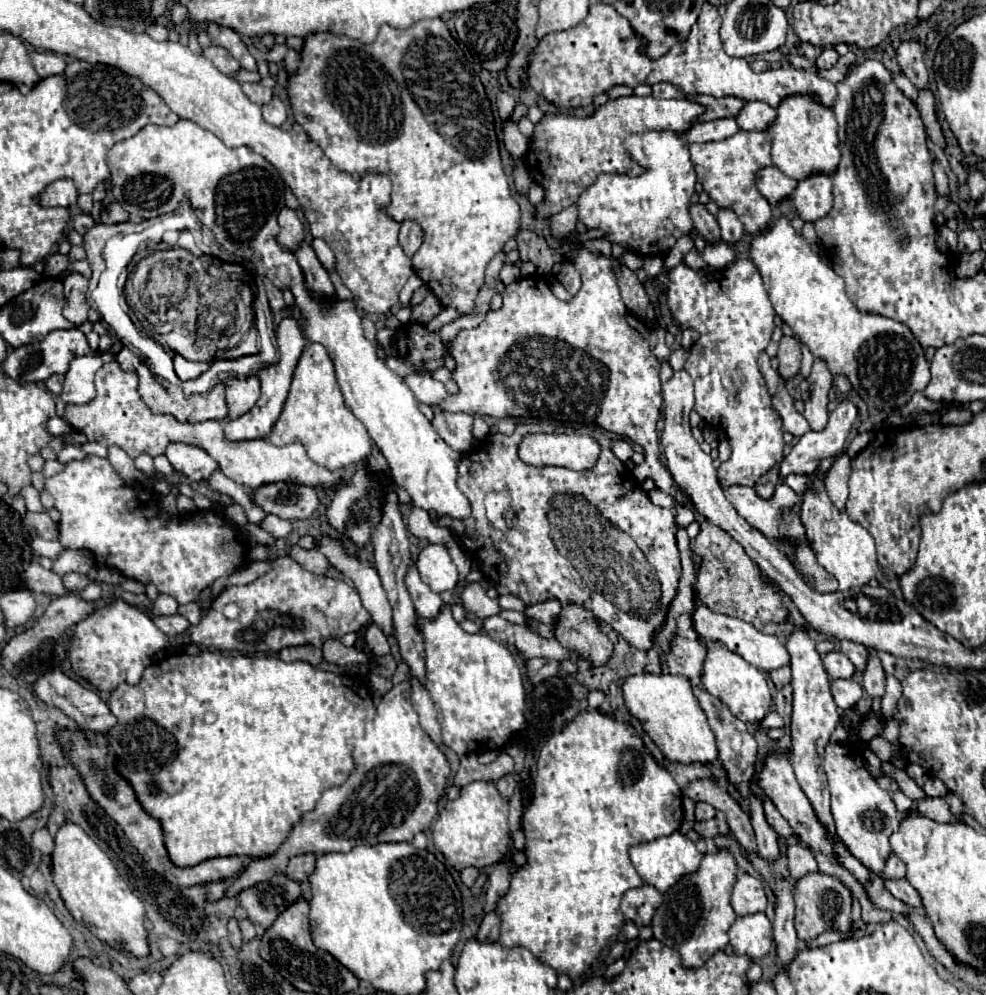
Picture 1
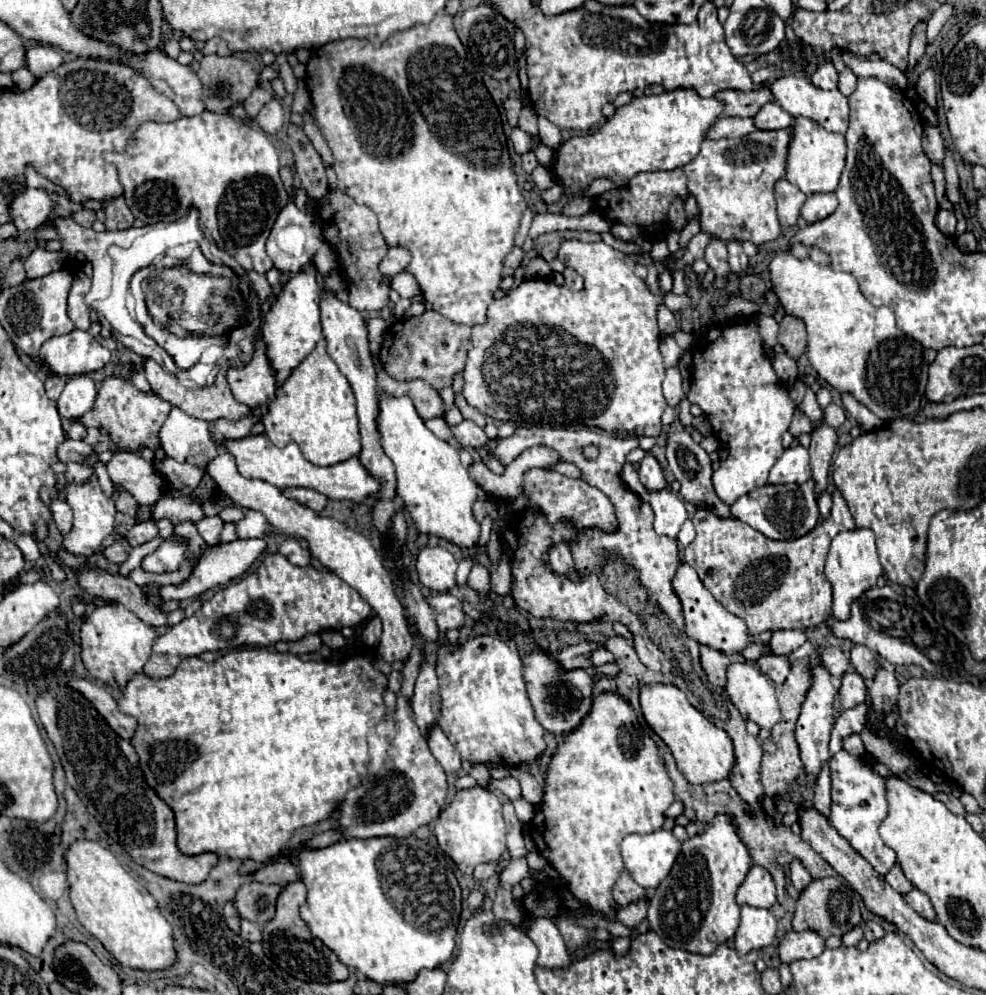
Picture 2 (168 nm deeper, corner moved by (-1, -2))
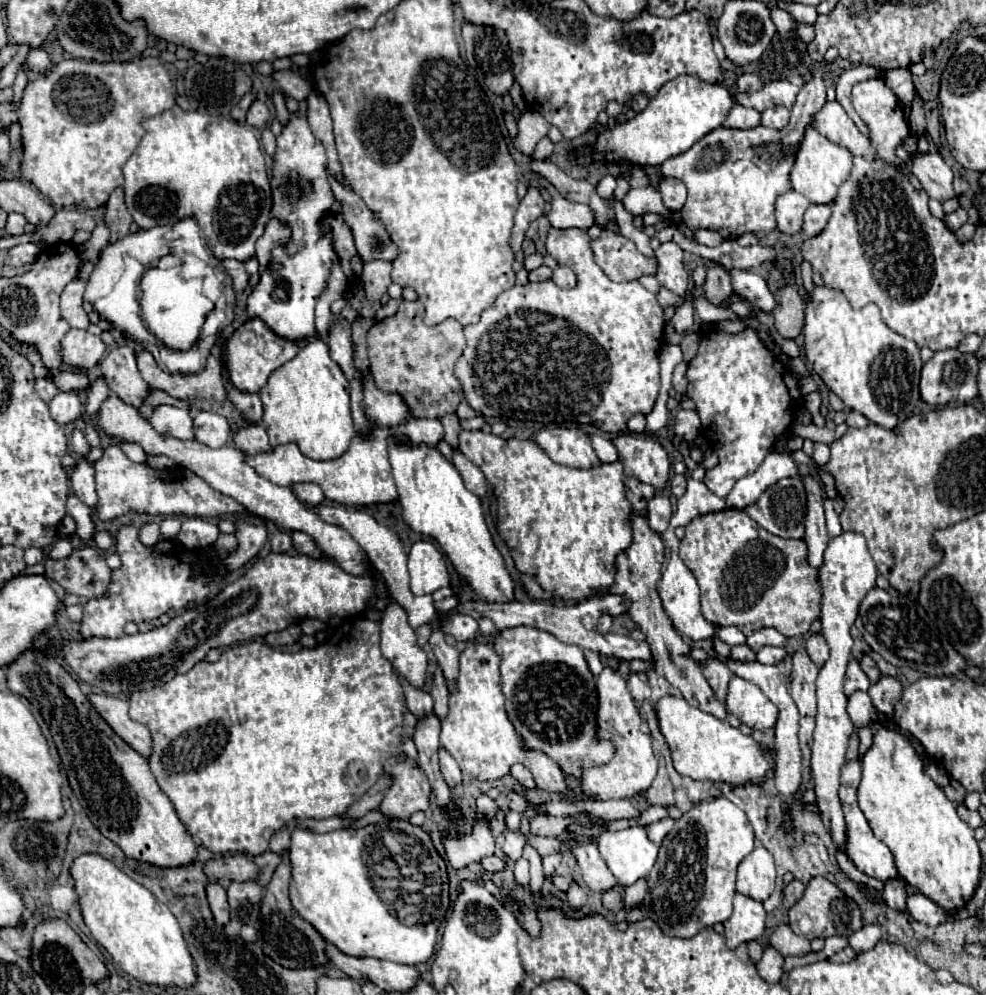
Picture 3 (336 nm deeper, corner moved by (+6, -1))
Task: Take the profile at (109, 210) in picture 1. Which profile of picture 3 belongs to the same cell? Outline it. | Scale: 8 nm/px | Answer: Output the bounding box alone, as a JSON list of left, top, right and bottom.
[106,187,132,243]

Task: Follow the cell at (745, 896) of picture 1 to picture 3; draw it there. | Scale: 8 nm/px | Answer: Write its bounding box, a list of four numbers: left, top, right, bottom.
[736,847,776,901]

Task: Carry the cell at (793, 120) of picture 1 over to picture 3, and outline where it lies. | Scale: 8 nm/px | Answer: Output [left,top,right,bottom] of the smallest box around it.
[790,127,852,205]

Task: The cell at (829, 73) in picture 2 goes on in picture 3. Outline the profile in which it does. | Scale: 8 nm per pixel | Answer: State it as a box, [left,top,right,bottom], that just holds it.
[660,77,826,239]

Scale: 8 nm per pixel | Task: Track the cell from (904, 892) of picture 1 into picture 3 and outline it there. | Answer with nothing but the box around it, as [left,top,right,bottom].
[908,893,952,925]

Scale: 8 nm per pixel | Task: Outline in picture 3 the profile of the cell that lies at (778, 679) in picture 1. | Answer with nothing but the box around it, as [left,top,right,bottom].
[730,643,756,661]

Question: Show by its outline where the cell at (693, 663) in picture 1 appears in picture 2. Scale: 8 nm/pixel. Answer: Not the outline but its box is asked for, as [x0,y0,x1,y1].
[701,646,731,686]

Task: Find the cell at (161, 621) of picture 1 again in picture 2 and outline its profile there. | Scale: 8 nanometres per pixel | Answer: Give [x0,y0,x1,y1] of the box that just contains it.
[79,570,167,628]

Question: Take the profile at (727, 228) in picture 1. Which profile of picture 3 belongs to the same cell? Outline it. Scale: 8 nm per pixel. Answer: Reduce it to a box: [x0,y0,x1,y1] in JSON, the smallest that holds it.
[730,269,776,313]

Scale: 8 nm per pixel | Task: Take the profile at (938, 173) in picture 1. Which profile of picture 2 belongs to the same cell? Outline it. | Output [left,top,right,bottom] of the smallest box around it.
[923,122,943,164]

